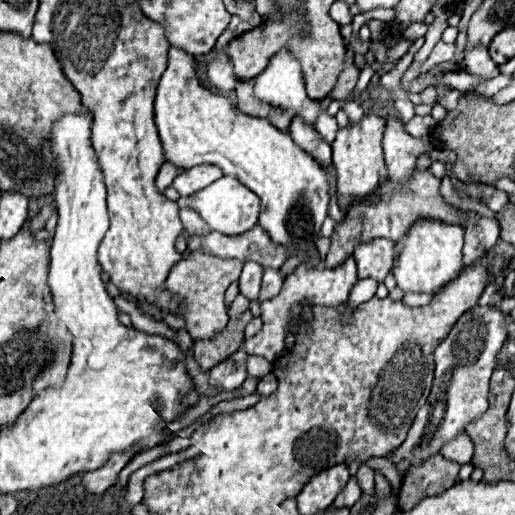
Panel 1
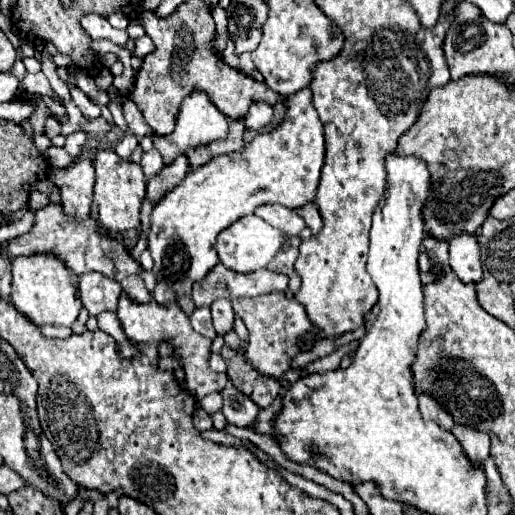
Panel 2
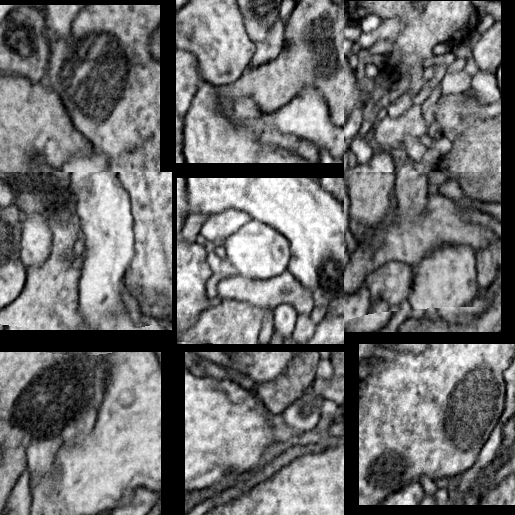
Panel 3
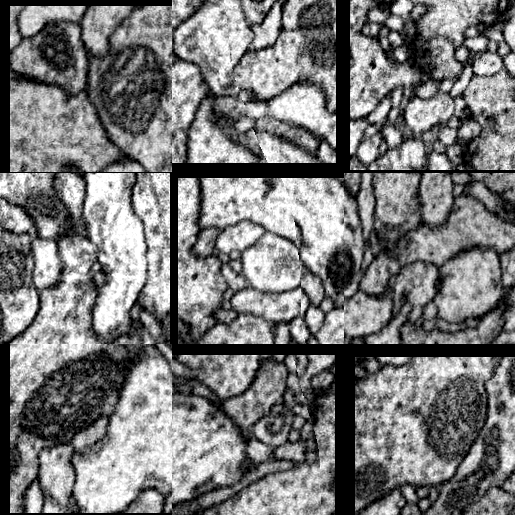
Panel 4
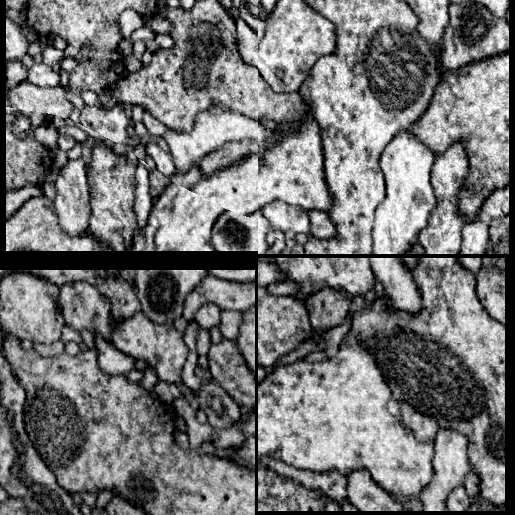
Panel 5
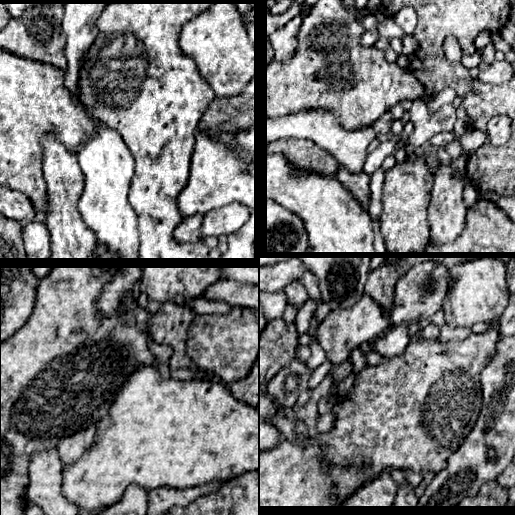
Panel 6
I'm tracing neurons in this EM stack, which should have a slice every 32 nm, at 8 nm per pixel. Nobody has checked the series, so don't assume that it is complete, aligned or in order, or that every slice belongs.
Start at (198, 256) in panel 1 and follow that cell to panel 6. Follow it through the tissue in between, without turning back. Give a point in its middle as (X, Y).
(229, 345)

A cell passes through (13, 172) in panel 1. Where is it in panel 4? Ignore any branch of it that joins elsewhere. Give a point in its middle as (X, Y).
(32, 135)

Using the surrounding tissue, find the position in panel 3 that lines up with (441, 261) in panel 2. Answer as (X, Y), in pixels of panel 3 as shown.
(60, 248)

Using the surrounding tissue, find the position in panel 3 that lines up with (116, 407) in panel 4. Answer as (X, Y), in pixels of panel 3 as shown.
(105, 403)

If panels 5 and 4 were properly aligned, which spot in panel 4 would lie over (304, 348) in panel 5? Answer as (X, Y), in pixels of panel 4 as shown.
(185, 380)

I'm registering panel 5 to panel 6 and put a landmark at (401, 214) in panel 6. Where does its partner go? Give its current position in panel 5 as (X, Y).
(118, 209)

